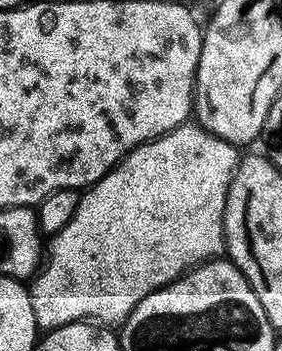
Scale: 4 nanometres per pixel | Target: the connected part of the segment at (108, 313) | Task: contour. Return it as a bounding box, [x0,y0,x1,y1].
[29,124,239,331]

